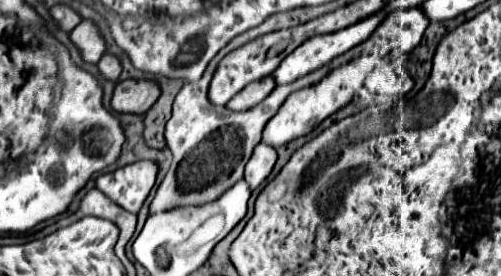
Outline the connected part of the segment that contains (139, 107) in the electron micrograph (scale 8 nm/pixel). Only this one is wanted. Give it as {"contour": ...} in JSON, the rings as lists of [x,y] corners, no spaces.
{"contour":[[[119,81],[113,97],[111,97],[111,107],[117,113],[133,113],[133,115],[143,115],[155,101],[159,99],[159,85],[153,81]]]}

